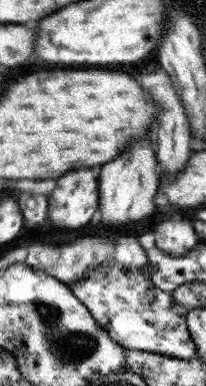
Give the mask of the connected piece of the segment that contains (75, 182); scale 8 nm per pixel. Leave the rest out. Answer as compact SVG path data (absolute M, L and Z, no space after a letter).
M92 170L68 172L48 196L47 219L56 228L82 228L99 207L98 178Z

